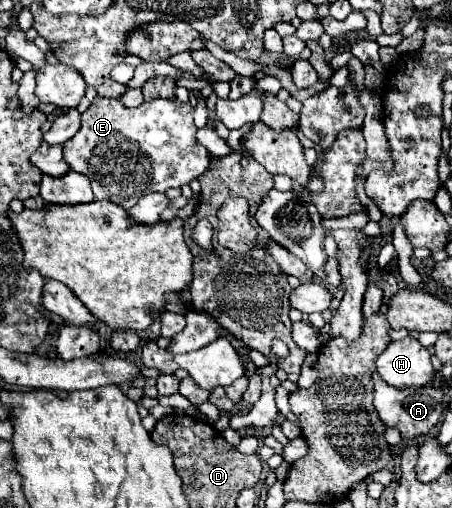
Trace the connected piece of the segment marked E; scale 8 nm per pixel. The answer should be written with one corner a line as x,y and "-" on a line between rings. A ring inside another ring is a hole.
93,99
89,109
81,115
81,129
63,145
63,157
73,171
91,179
97,199
107,199
123,209
131,209
147,193
163,193
169,187
181,187
203,175
211,163
211,155
195,139
193,105
173,99
145,101
135,109
125,107
119,99

